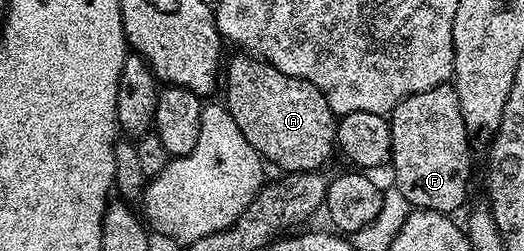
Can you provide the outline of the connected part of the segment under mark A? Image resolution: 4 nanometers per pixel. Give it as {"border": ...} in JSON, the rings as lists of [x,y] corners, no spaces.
{"border":[[[249,53],[234,54],[238,55],[232,56],[231,59],[229,56],[228,62],[224,67],[224,87],[226,83],[226,99],[224,98],[224,106],[228,109],[232,121],[236,121],[240,133],[244,133],[244,137],[248,137],[248,145],[252,145],[252,149],[256,149],[258,154],[262,156],[267,164],[275,163],[280,169],[279,172],[322,171],[323,168],[325,168],[325,163],[328,162],[333,155],[336,155],[336,140],[338,138],[336,116],[334,111],[328,105],[324,93],[320,93],[320,89],[316,89],[316,85],[312,85],[312,81],[301,79],[300,77],[288,77],[288,73],[280,73],[280,69],[276,69],[272,64],[266,63],[262,59],[254,58],[254,56]]]}

